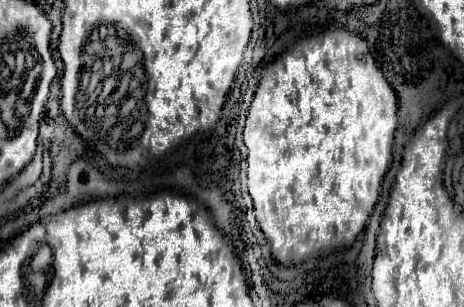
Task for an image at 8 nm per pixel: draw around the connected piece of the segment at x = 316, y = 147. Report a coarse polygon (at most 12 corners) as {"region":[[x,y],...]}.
{"region":[[367,41],[265,69],[247,185],[281,265],[349,249],[397,99]]}

